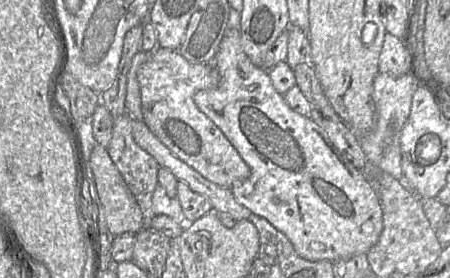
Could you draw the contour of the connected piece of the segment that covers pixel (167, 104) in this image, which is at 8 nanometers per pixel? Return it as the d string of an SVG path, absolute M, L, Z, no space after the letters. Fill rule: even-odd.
M157 47L137 72L140 86L142 119L150 131L180 160L209 181L231 189L237 181L247 179L251 170L223 132L195 104L194 95L200 90L216 88L221 80L217 67L212 63L190 63L179 50Z

